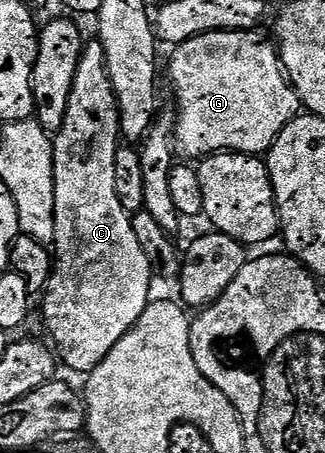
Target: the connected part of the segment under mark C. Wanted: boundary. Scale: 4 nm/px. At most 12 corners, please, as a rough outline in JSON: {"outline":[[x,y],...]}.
{"outline":[[85,43],[54,144],[49,341],[89,375],[152,301]]}

